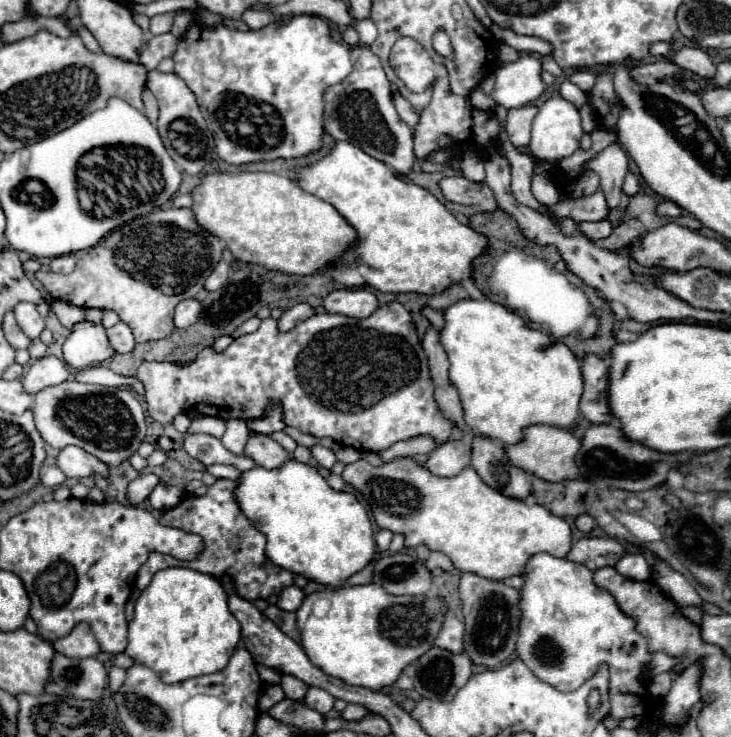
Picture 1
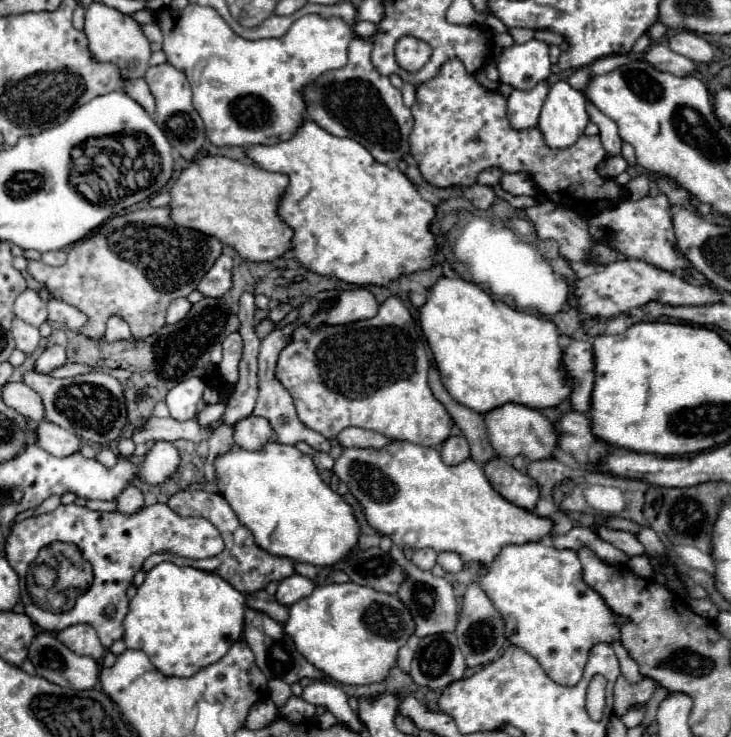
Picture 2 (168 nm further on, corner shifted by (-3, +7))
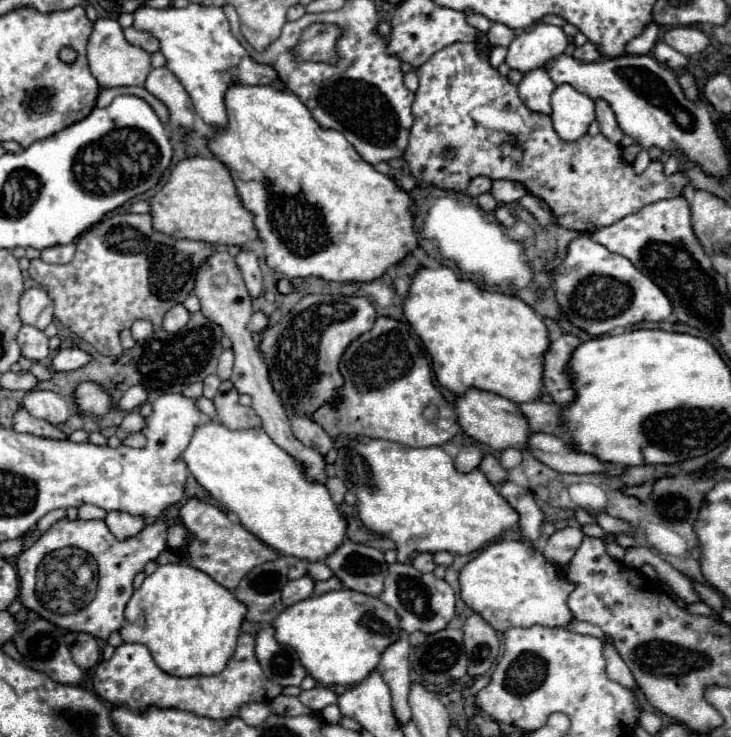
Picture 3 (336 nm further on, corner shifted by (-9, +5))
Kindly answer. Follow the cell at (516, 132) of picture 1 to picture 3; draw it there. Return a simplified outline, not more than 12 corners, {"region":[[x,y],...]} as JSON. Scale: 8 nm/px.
{"region":[[545,69],[519,83],[519,97],[535,113],[551,113],[555,83]]}

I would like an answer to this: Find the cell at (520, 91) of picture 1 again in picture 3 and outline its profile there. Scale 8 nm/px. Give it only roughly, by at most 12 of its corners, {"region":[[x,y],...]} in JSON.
{"region":[[539,23],[517,33],[505,63],[525,75],[557,59],[561,27]]}

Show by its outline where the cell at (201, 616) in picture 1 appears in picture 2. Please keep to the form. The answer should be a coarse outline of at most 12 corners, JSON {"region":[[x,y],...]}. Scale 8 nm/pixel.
{"region":[[159,563],[129,601],[123,643],[191,677],[241,637],[245,595]]}

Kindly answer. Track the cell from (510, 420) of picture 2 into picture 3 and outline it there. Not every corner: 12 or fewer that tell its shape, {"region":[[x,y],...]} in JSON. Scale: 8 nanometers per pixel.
{"region":[[469,389],[455,411],[469,437],[495,451],[525,447],[519,405]]}

